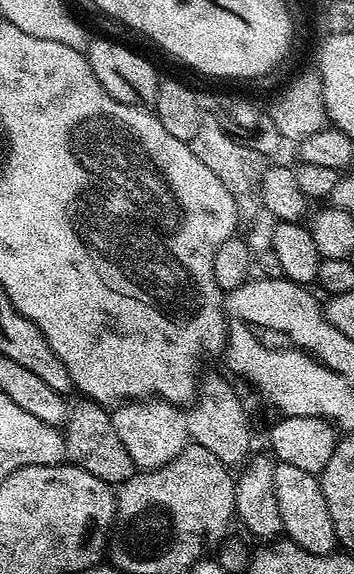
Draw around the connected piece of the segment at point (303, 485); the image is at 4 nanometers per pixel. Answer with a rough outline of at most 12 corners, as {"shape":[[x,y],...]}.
{"shape":[[274,471],[283,536],[314,555],[337,552],[319,476]]}

